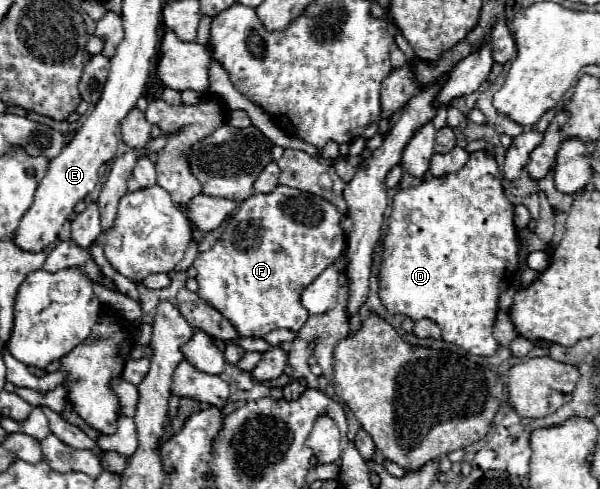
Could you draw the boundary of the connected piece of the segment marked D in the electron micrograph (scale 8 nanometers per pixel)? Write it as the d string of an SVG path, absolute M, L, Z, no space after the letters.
M477 150L477 152L469 154L467 164L459 172L451 172L451 174L439 176L439 178L429 176L419 186L399 190L397 196L393 198L393 210L389 216L389 230L383 240L383 254L381 254L381 266L379 266L379 296L391 314L409 316L415 322L421 318L429 318L441 328L445 342L457 344L475 356L491 356L491 354L495 354L495 350L499 346L497 340L493 338L497 302L499 302L499 294L511 286L511 280L513 280L513 276L517 272L517 264L519 264L519 242L517 242L517 230L513 224L513 204L507 200L507 196L503 192L501 178L503 178L503 174L499 172L495 158L485 150Z

